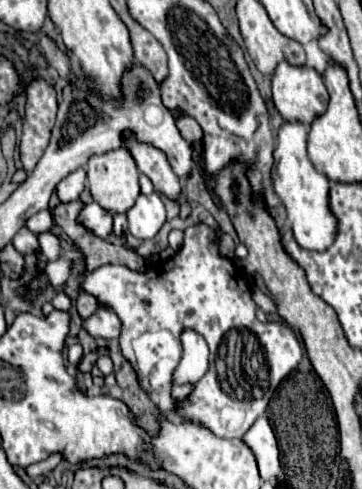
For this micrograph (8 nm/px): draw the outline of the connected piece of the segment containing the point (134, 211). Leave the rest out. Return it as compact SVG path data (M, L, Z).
M152 192L150 196L140 194L136 204L126 212L126 216L130 234L140 240L154 238L166 222L166 210L156 192Z

